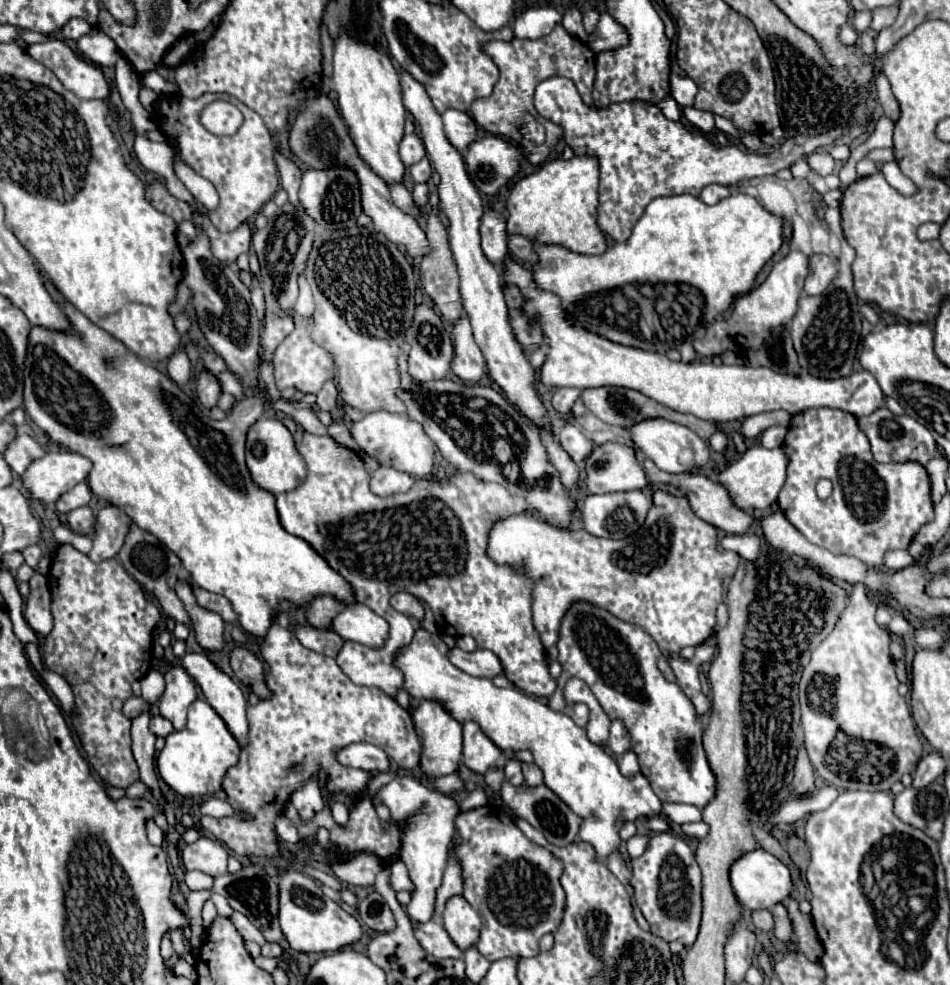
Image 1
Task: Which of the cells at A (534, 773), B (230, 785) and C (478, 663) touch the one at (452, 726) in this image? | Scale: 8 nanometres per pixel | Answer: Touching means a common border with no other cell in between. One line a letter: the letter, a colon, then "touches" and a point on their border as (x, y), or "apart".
A: apart
B: touches (416, 736)
C: apart

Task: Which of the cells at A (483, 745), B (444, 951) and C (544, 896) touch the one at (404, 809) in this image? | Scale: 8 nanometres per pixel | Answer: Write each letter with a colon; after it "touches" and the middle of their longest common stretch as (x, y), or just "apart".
A: apart
B: touches (424, 922)
C: touches (454, 829)

